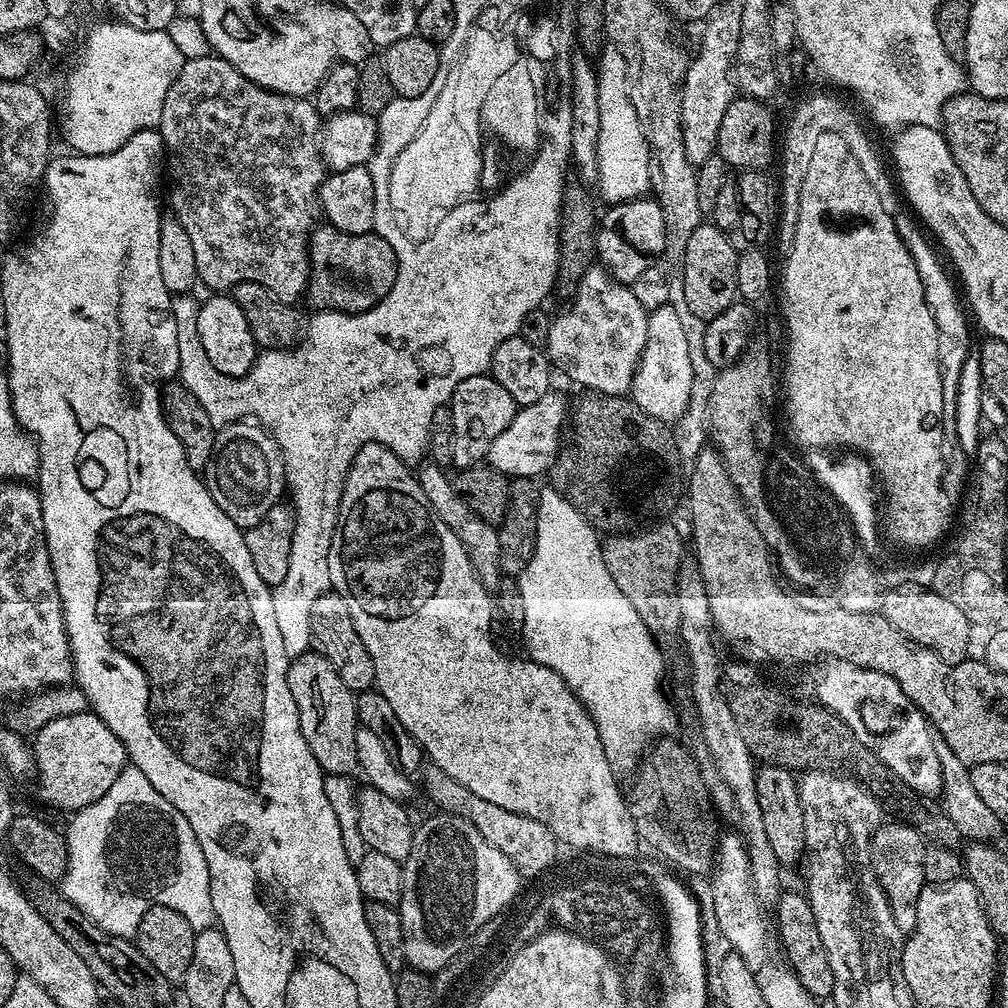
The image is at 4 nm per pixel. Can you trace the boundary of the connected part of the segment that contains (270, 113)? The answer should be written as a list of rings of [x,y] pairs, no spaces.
[[[215,54],[196,57],[193,60],[185,59],[184,64],[181,66],[181,72],[174,78],[174,82],[170,86],[169,92],[166,94],[165,105],[162,106],[162,118],[158,125],[158,131],[160,137],[164,139],[163,151],[166,153],[166,160],[168,156],[168,180],[172,183],[173,209],[171,208],[171,211],[174,213],[176,220],[182,222],[182,230],[186,230],[186,235],[190,237],[190,246],[194,246],[194,266],[196,267],[196,274],[201,285],[204,283],[206,287],[212,288],[208,290],[230,290],[234,285],[241,284],[242,282],[258,282],[266,290],[273,292],[279,300],[287,300],[289,302],[296,302],[296,299],[298,299],[299,296],[303,297],[305,295],[308,287],[308,277],[310,275],[308,266],[308,237],[310,235],[310,229],[314,224],[314,221],[312,221],[312,208],[314,212],[314,201],[317,199],[318,189],[326,175],[326,165],[320,155],[318,147],[318,137],[320,135],[321,127],[322,116],[316,111],[316,105],[311,99],[301,98],[299,96],[284,96],[281,92],[271,92],[269,88],[258,86],[254,82],[250,82],[250,78],[246,78],[230,62],[226,62],[222,57]]]

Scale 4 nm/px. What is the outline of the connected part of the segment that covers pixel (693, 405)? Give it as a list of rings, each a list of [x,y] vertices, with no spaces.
[[[673,278],[670,282],[669,306],[678,314],[682,321],[682,331],[686,334],[686,347],[690,349],[690,370],[692,371],[692,381],[690,382],[690,402],[680,419],[674,425],[674,439],[676,442],[676,452],[681,461],[691,462],[698,458],[698,454],[709,443],[708,407],[710,406],[710,394],[714,389],[714,382],[718,370],[710,364],[705,355],[705,335],[704,325],[706,321],[698,318],[694,310],[690,310],[690,305],[686,302],[686,282],[683,278]]]

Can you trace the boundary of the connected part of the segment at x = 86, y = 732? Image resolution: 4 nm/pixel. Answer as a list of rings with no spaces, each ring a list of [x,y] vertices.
[[[91,710],[58,718],[34,736],[34,772],[40,775],[40,796],[50,807],[61,808],[67,814],[98,802],[114,786],[114,778],[122,774],[127,760],[124,743]]]

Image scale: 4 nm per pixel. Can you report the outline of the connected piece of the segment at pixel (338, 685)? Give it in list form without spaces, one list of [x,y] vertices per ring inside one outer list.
[[[307,650],[295,657],[288,666],[290,694],[298,706],[300,729],[310,746],[310,754],[318,766],[329,776],[346,776],[357,771],[354,734],[358,727],[356,696],[346,682],[338,678],[338,670],[320,655],[319,651]]]

